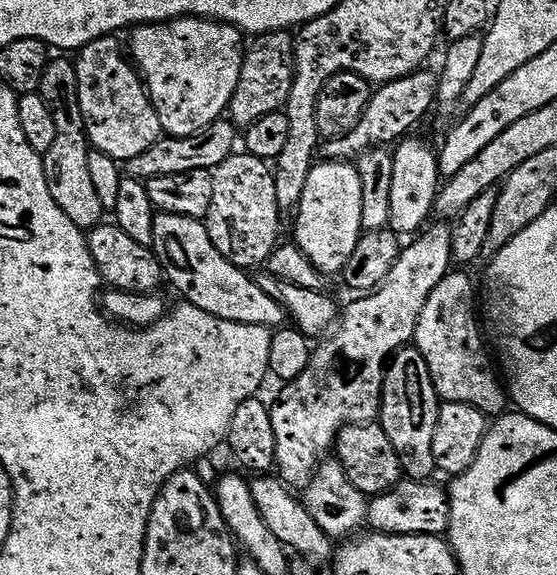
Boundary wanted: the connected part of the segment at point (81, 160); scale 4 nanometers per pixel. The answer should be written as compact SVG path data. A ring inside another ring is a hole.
M58 56L55 62L54 59L47 61L46 70L42 74L40 90L49 102L50 109L54 111L54 123L56 124L56 140L52 140L52 148L45 150L42 167L56 204L60 204L62 211L77 226L90 230L103 221L103 201L96 192L90 171L92 147L78 103L78 71L75 63L71 59L69 62L66 58L69 57Z

